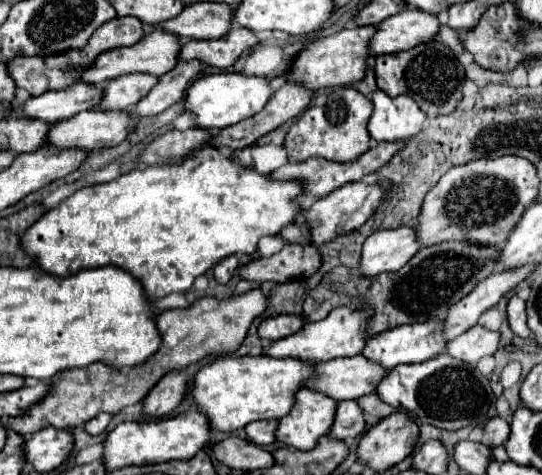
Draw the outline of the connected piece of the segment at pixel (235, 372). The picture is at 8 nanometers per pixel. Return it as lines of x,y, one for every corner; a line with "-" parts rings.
217,358
213,364
207,364
197,372
191,394
213,432
235,432
255,420
283,418
293,406
295,390
301,388
301,382
311,378
313,374
313,364
289,358

